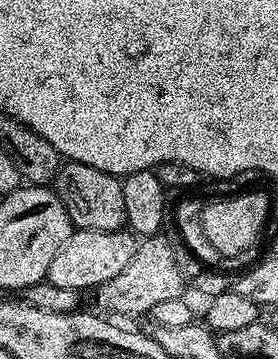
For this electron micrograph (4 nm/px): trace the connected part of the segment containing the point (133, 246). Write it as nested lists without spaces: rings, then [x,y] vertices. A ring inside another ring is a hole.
[[[77,229],[59,247],[59,255],[51,259],[48,284],[55,287],[67,287],[78,291],[96,291],[107,279],[115,279],[131,263],[135,256],[139,241],[132,232],[125,229],[115,231],[91,231],[90,229]]]

